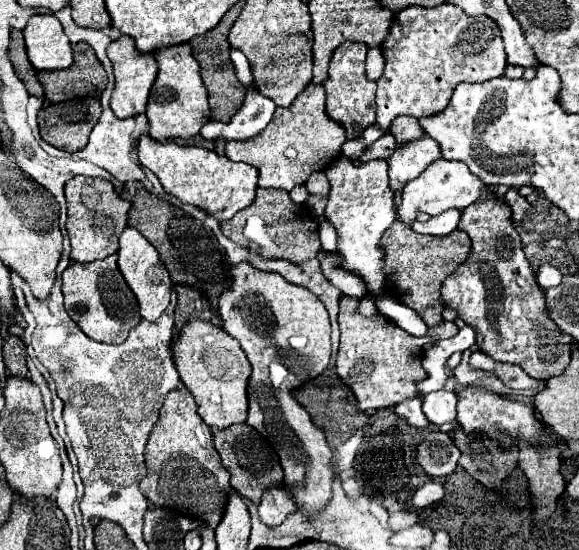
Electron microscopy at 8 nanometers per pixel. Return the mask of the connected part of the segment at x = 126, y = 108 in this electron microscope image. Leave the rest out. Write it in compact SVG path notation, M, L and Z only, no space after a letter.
M120 36L118 40L114 40L108 46L108 58L114 66L114 76L116 76L116 84L114 84L114 92L110 98L110 108L118 118L130 118L136 114L142 114L146 110L146 102L148 102L148 94L150 88L156 80L158 74L158 64L154 60L154 54L144 54L136 50L136 44L130 36Z

